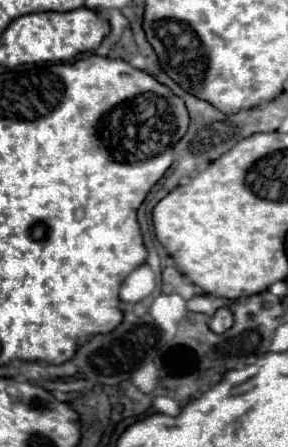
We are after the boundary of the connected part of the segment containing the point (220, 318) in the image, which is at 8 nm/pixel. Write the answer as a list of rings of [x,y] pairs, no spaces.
[[[220,308],[220,310],[212,316],[212,320],[210,320],[210,330],[212,330],[214,334],[224,334],[232,324],[234,324],[232,312],[230,312],[228,308]]]

